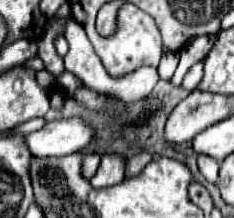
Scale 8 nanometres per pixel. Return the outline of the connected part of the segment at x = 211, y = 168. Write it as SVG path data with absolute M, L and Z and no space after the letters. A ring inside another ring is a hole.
M198 155L198 169L200 169L200 173L204 175L204 179L208 183L216 183L216 179L218 179L218 163L212 161L212 157Z

